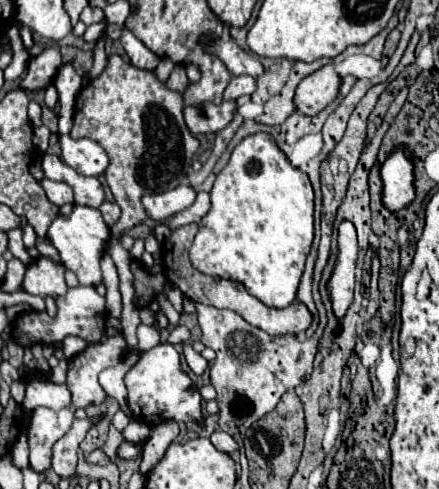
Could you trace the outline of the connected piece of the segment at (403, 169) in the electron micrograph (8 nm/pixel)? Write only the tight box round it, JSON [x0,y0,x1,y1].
[381,148,415,212]

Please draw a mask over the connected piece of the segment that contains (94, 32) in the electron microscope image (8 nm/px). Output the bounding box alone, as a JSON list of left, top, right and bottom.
[83,20,107,42]

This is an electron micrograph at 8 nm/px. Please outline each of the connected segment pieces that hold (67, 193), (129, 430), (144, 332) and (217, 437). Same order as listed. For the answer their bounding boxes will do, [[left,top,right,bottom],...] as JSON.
[[41,178,73,206],[123,420,151,442],[139,326,159,352],[209,430,237,452]]

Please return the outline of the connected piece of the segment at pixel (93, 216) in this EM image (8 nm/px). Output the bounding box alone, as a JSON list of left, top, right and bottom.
[49,206,109,286]

